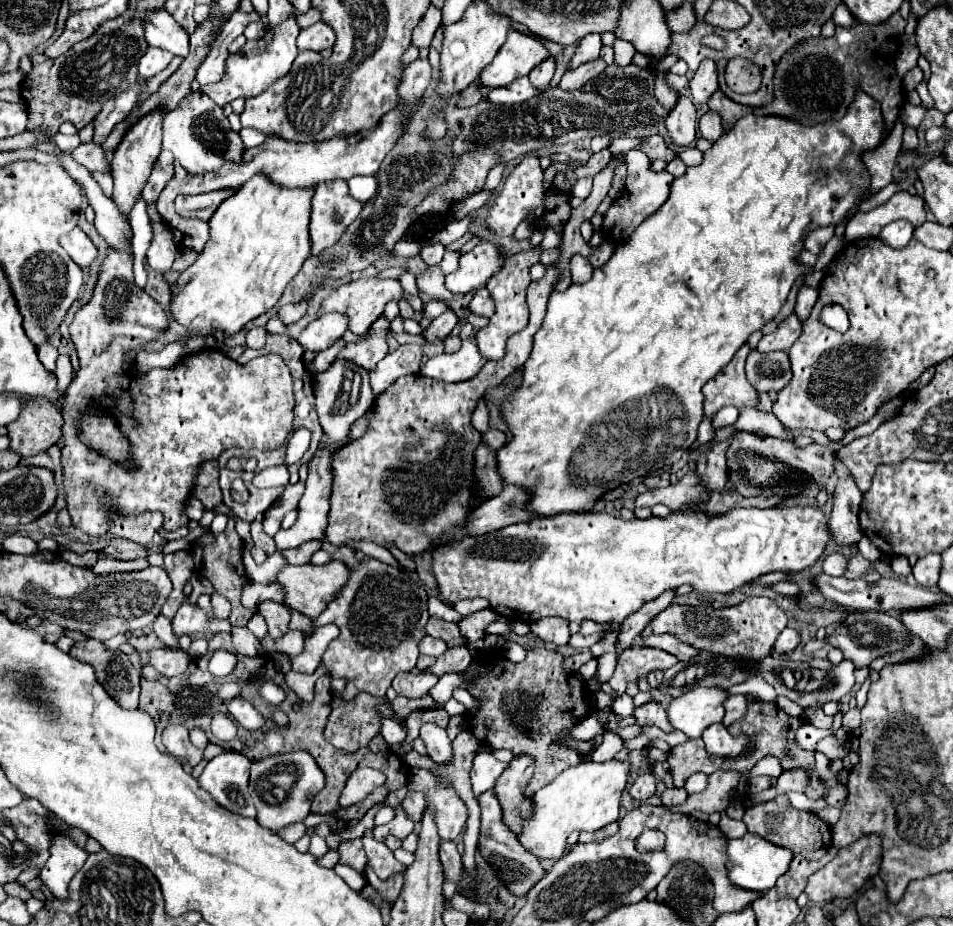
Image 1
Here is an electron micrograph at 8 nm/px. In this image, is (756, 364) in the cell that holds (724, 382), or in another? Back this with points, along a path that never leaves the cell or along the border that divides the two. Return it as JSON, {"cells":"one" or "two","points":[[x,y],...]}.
{"cells":"two","points":[[752,350],[749,352],[749,355],[747,356],[745,370],[747,380],[752,384],[753,388],[756,388],[758,390],[758,392]]}

